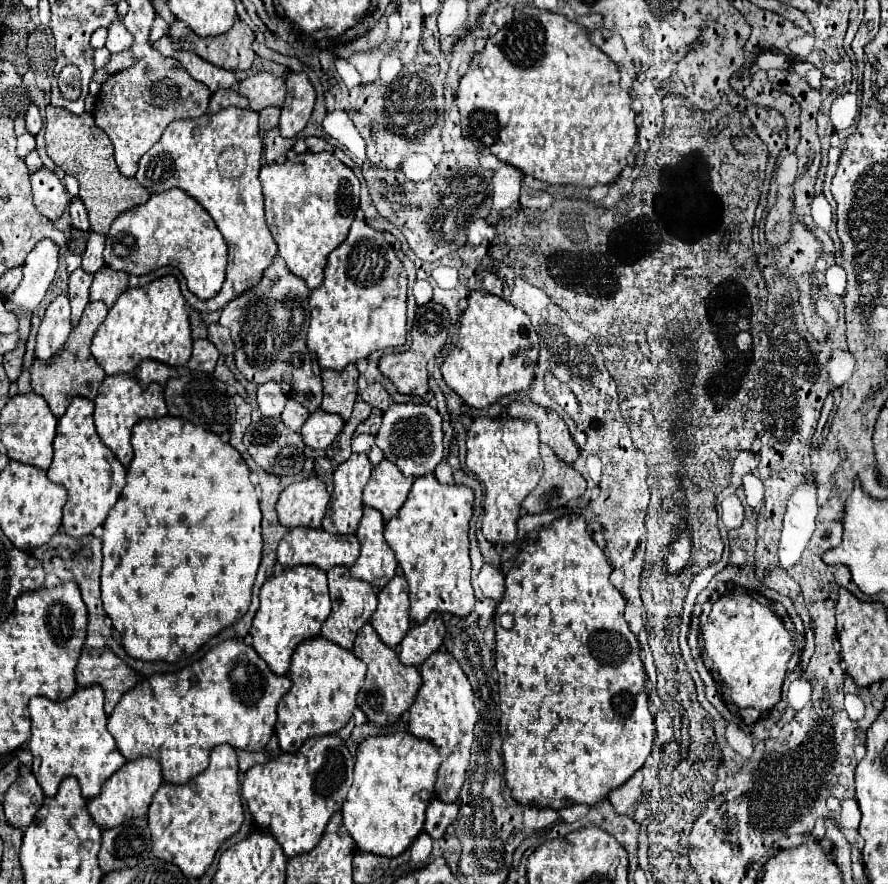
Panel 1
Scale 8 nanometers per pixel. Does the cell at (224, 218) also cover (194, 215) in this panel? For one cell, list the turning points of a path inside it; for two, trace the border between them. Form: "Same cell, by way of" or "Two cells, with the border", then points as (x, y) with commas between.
Two cells, with the border (150, 195), (172, 190), (173, 188), (180, 188), (183, 192), (189, 194), (191, 198), (194, 198), (209, 213), (228, 246), (226, 273)

